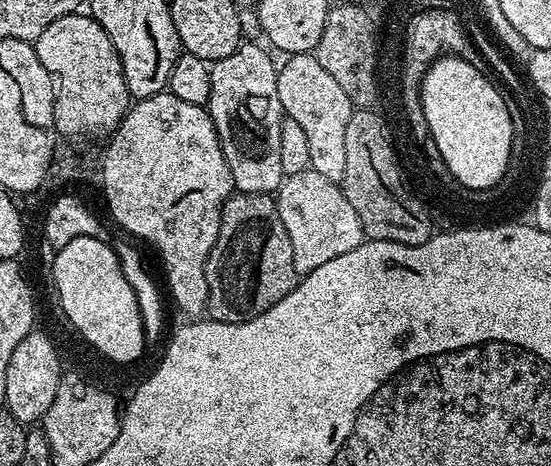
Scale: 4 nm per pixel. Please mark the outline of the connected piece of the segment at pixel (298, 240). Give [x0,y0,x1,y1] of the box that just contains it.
[274,169,365,276]

